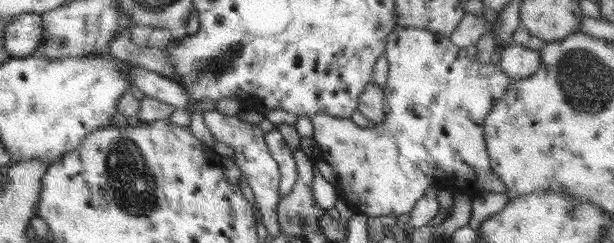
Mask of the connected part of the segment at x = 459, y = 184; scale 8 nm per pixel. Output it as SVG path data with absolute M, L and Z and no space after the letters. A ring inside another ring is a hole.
M395 25L395 30L387 36L387 46L385 46L385 58L389 63L389 78L387 78L387 88L384 90L386 102L389 104L389 114L383 119L383 122L371 124L366 128L359 127L351 121L351 118L339 118L318 113L310 116L314 128L314 139L321 148L321 158L323 161L333 168L333 173L337 177L338 190L342 198L349 206L358 214L366 216L401 216L401 214L409 214L419 198L425 194L429 187L439 186L444 188L455 196L457 193L473 196L484 195L487 193L506 193L506 186L499 176L495 175L495 171L491 168L491 160L489 158L486 142L484 139L483 121L485 117L491 114L491 110L495 108L495 104L503 99L507 94L509 85L513 80L503 73L497 64L493 63L477 63L475 58L469 58L465 55L465 50L455 46L447 37L429 31L426 29L405 28Z

